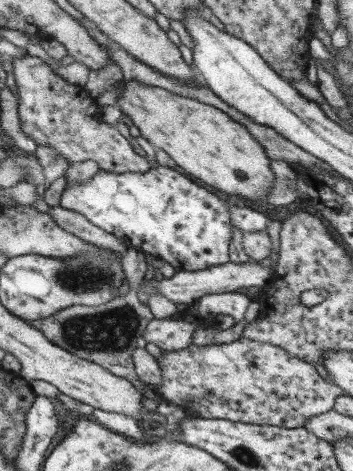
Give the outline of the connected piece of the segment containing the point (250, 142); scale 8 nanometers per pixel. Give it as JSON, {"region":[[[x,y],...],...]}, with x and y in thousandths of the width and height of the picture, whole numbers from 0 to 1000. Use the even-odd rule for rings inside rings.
{"region":[[[385,170],[329,172],[306,191],[331,191],[329,225],[348,253],[363,248],[436,316],[462,318],[533,374],[649,416],[708,427],[754,427],[776,386],[765,338],[742,308],[646,242],[592,221],[504,204],[442,183],[414,183]]]}

